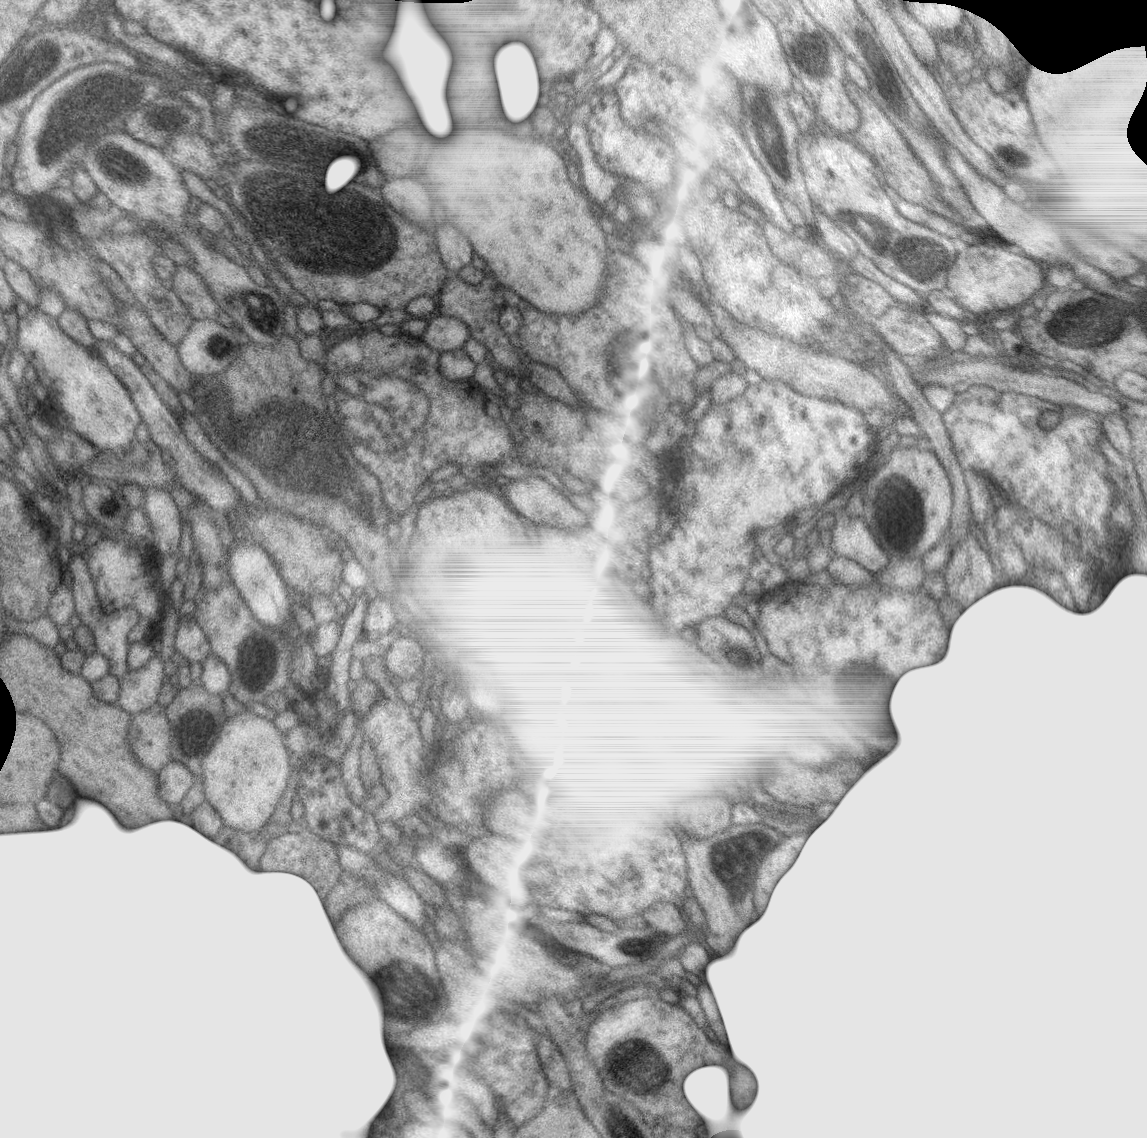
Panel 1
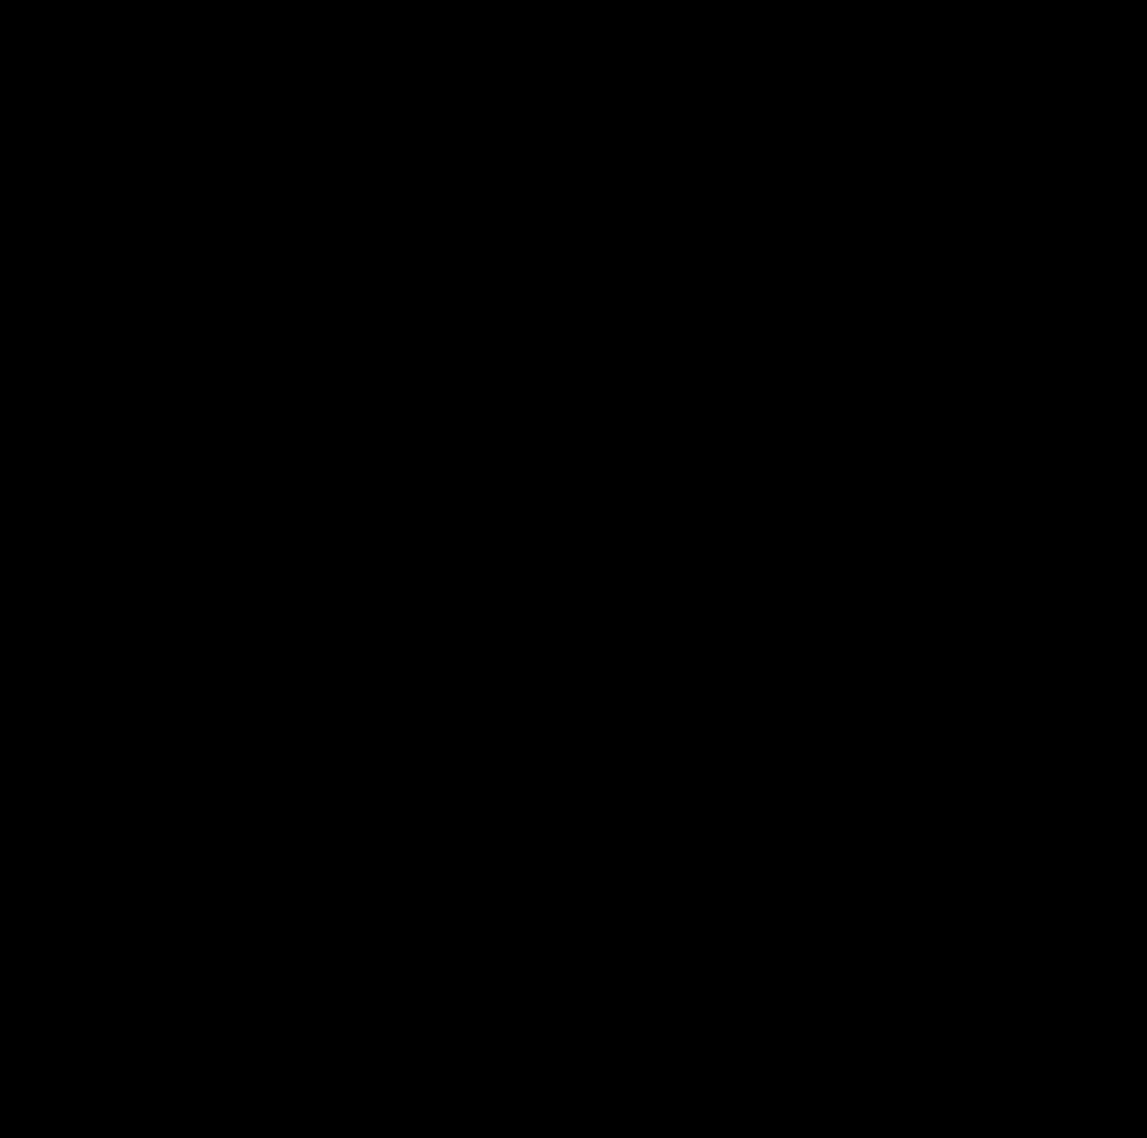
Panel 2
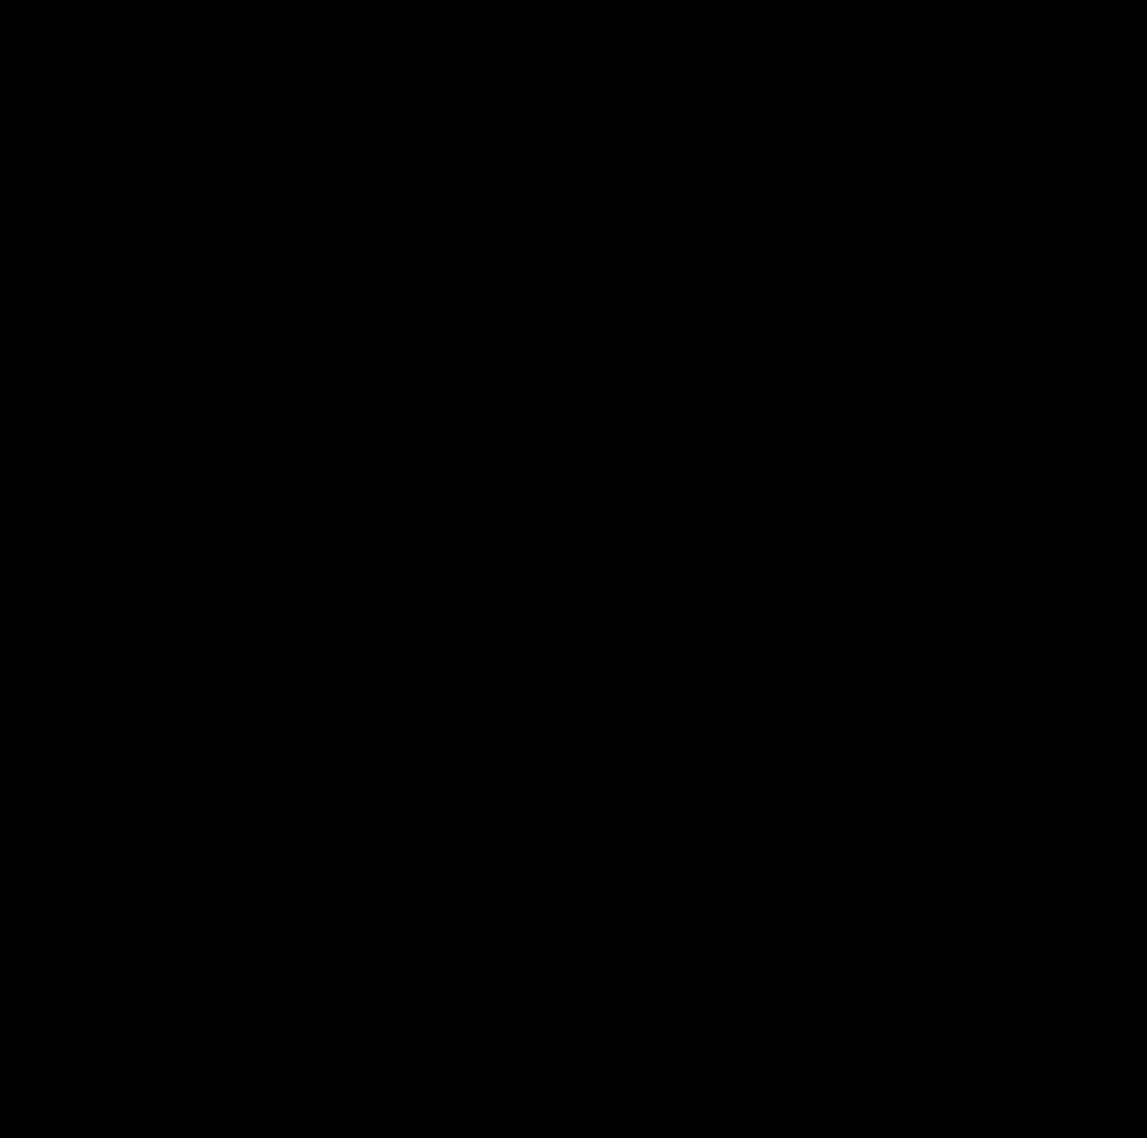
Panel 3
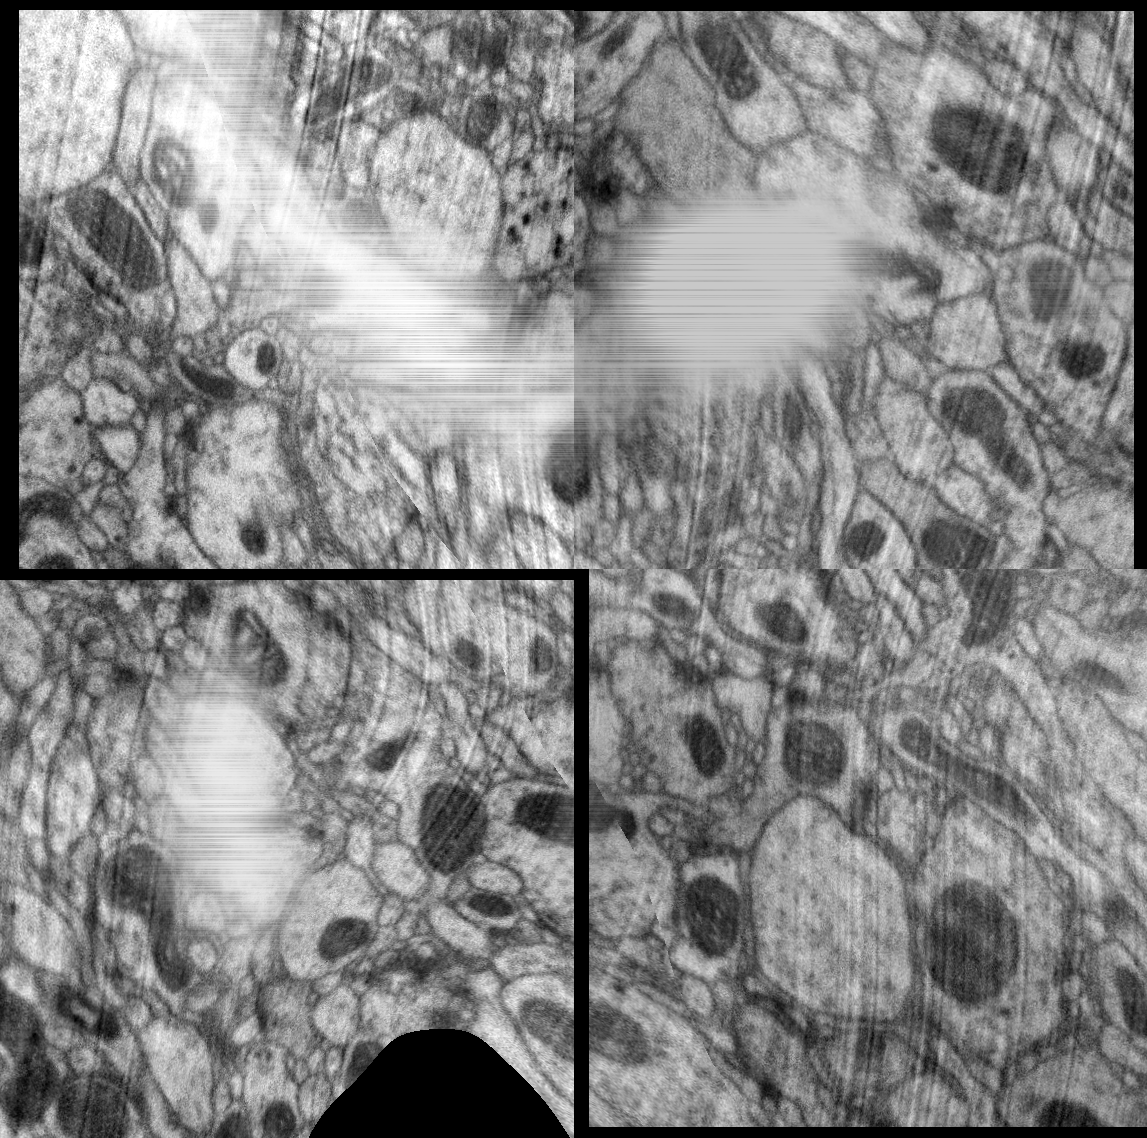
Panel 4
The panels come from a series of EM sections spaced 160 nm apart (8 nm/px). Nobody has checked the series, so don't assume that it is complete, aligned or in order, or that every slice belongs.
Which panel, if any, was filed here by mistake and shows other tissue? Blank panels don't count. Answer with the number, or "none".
none

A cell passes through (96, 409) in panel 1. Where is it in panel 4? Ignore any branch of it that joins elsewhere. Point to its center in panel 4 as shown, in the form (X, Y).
(103, 403)

